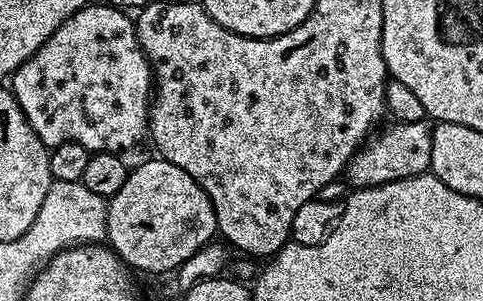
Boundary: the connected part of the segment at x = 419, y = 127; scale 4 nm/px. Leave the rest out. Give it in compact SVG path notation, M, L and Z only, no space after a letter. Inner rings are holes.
M428 120L425 121L401 121L398 125L389 126L386 124L380 131L374 132L349 161L343 174L344 180L349 180L353 189L366 189L391 183L395 179L407 179L430 172L433 125Z

